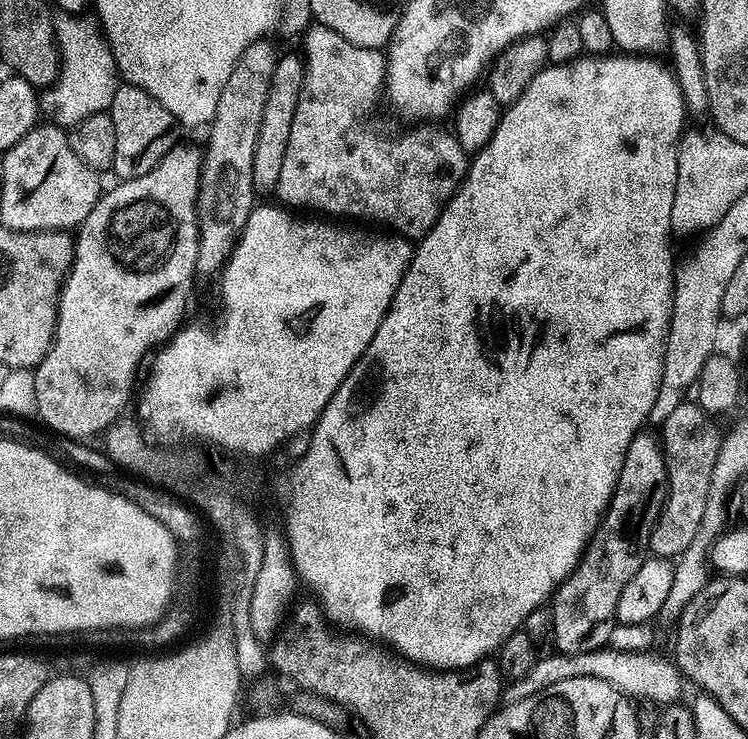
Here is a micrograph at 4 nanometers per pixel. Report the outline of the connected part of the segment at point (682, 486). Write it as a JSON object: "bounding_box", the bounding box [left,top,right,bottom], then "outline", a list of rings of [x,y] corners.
{"bounding_box":[648,402,722,558],"outline":[[[685,402],[678,406],[678,410],[674,410],[674,414],[670,414],[670,418],[666,418],[666,422],[659,429],[658,439],[664,449],[668,475],[668,496],[648,539],[648,547],[653,556],[678,558],[688,549],[690,542],[694,542],[702,526],[702,514],[706,514],[706,498],[710,494],[710,474],[714,474],[714,458],[718,458],[722,439],[721,431],[716,430],[715,424],[717,423],[713,417],[705,414],[699,404]]]}

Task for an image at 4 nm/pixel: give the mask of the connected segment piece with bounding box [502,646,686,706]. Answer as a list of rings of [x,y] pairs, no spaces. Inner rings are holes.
[[[611,646],[595,648],[582,654],[566,654],[553,651],[552,656],[541,655],[526,674],[509,679],[502,689],[504,704],[522,702],[522,698],[530,698],[546,686],[554,686],[554,682],[566,682],[566,678],[598,678],[610,686],[614,686],[623,696],[633,701],[649,700],[652,704],[669,706],[677,703],[684,692],[685,677],[671,659],[659,656],[656,650],[646,652],[623,652]]]

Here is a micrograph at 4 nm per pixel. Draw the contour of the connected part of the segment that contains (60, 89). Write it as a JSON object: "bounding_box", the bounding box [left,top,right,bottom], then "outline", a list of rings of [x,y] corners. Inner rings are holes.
{"bounding_box":[40,14,122,130],"outline":[[[60,14],[55,17],[56,42],[60,46],[60,77],[50,88],[43,89],[40,107],[51,123],[70,130],[82,118],[90,114],[108,112],[114,102],[116,89],[122,80],[116,70],[116,63],[107,43],[80,18],[74,14]]]}

